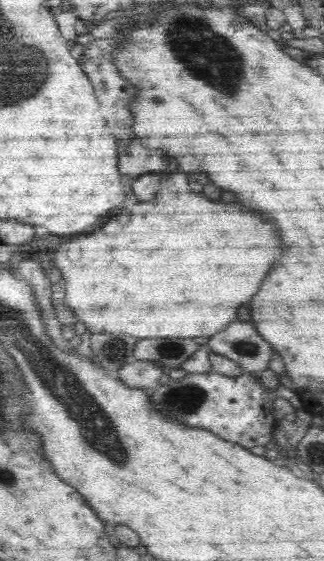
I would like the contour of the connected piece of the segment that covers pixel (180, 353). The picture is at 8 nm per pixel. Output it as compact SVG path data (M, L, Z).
M155 337L140 339L134 347L135 361L149 361L156 366L168 365L175 373L181 373L181 367L200 348L195 339L165 339Z

